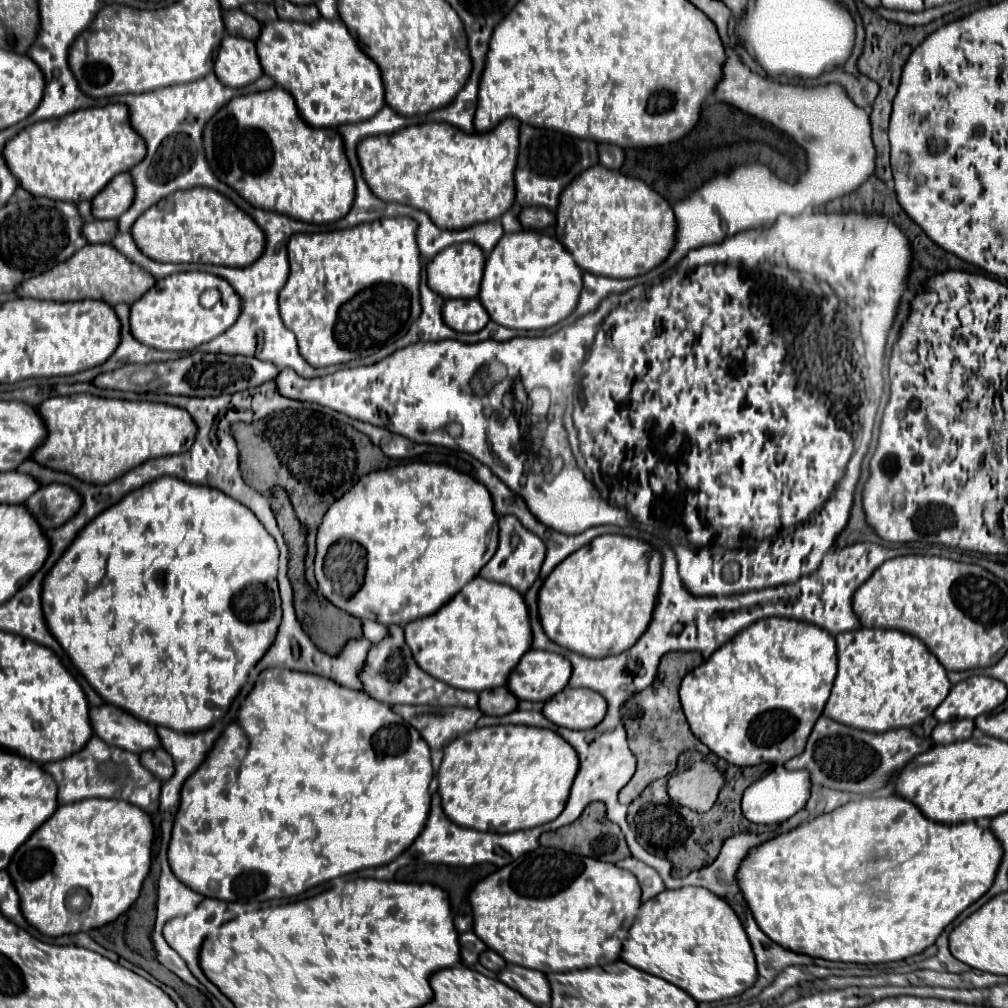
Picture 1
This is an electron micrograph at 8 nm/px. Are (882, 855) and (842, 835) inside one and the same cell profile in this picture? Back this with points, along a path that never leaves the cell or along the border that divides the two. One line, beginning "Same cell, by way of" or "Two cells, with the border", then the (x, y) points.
Same cell, by way of (862, 846)

